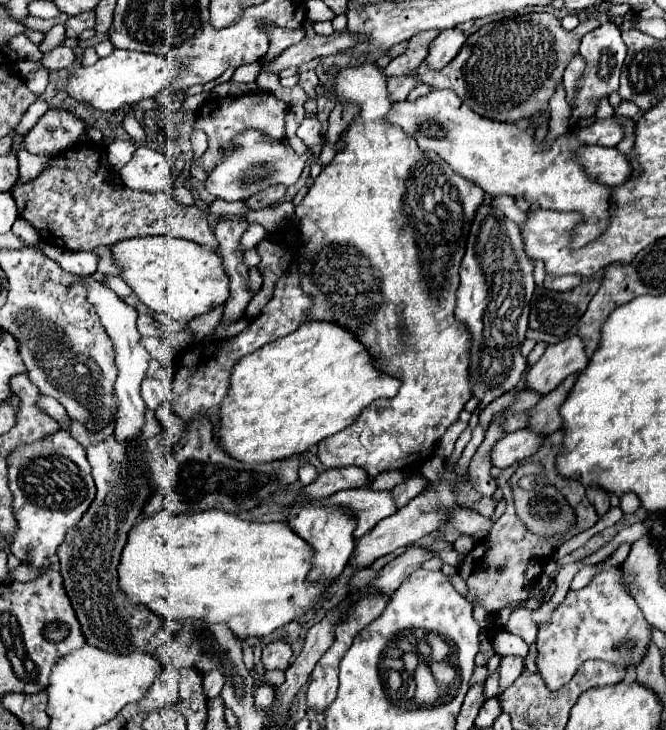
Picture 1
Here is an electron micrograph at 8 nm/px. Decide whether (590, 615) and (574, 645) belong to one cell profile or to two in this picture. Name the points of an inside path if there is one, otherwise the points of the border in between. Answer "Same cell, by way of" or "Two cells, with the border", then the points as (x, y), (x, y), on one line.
Same cell, by way of (575, 645)

